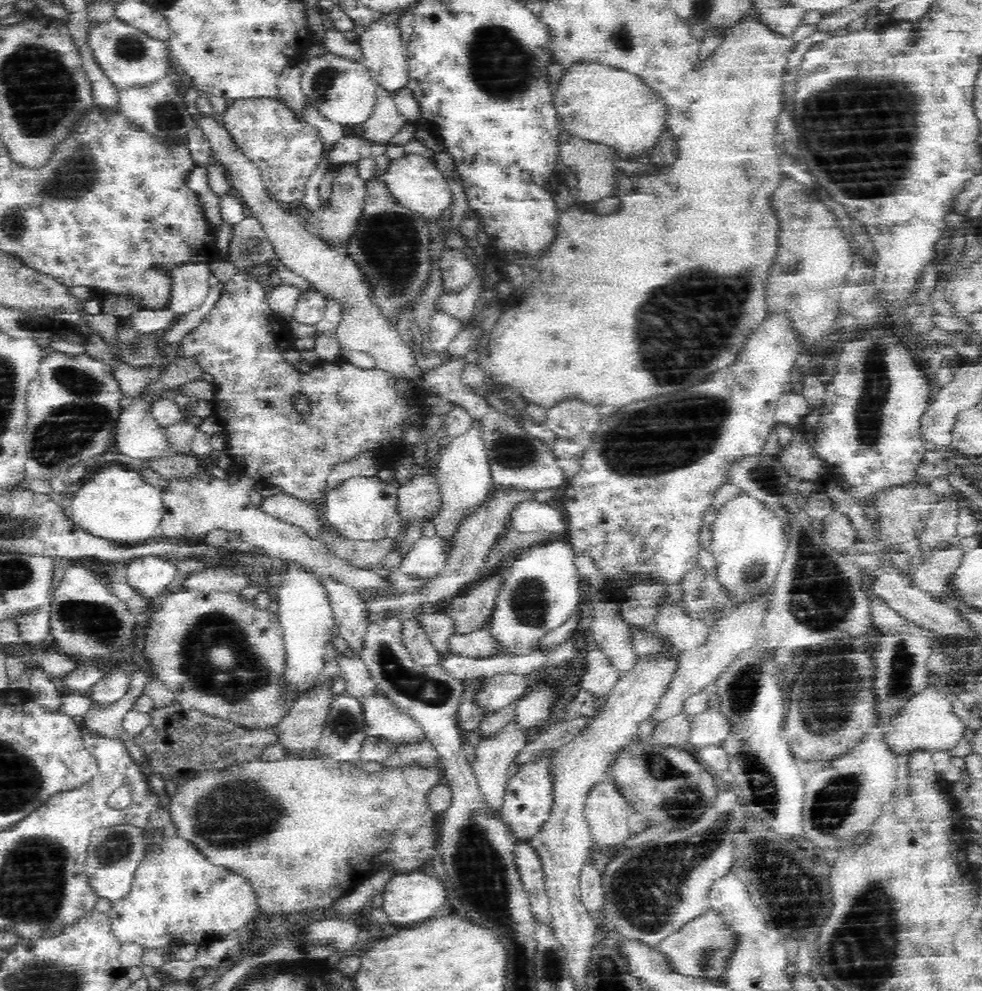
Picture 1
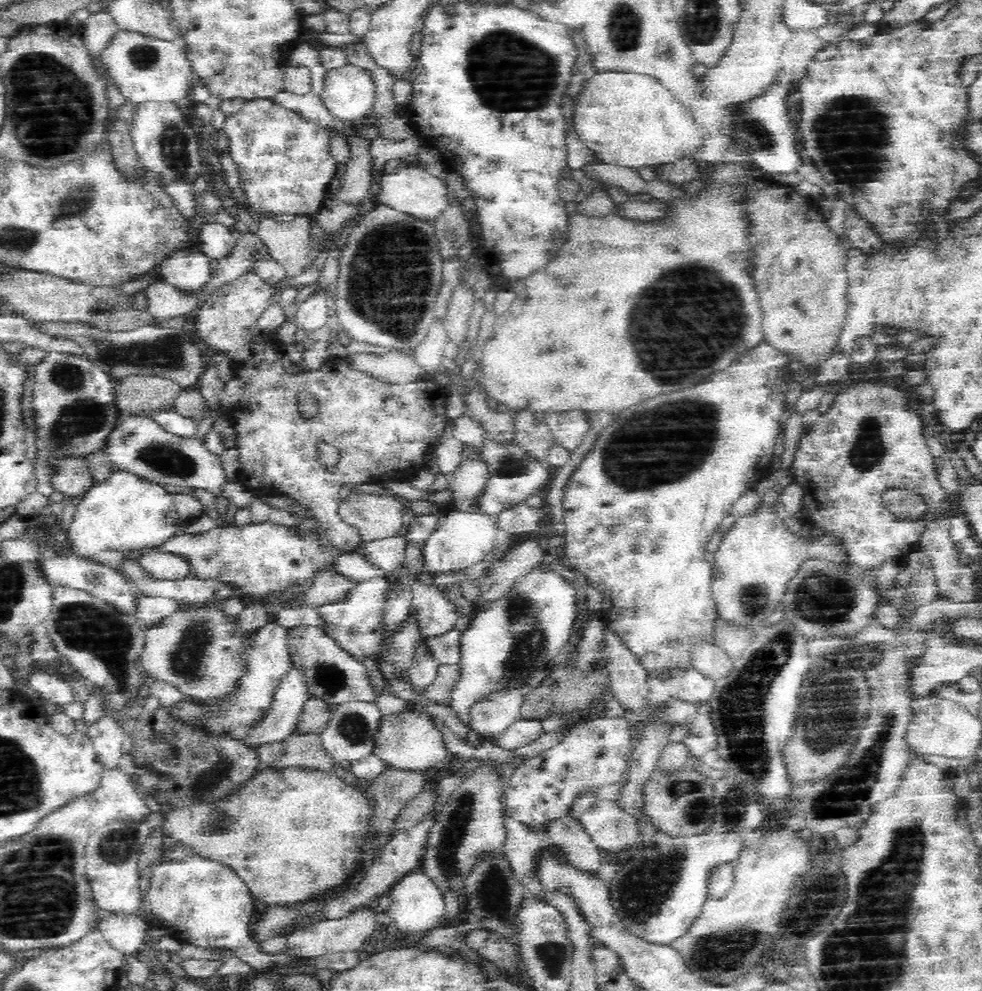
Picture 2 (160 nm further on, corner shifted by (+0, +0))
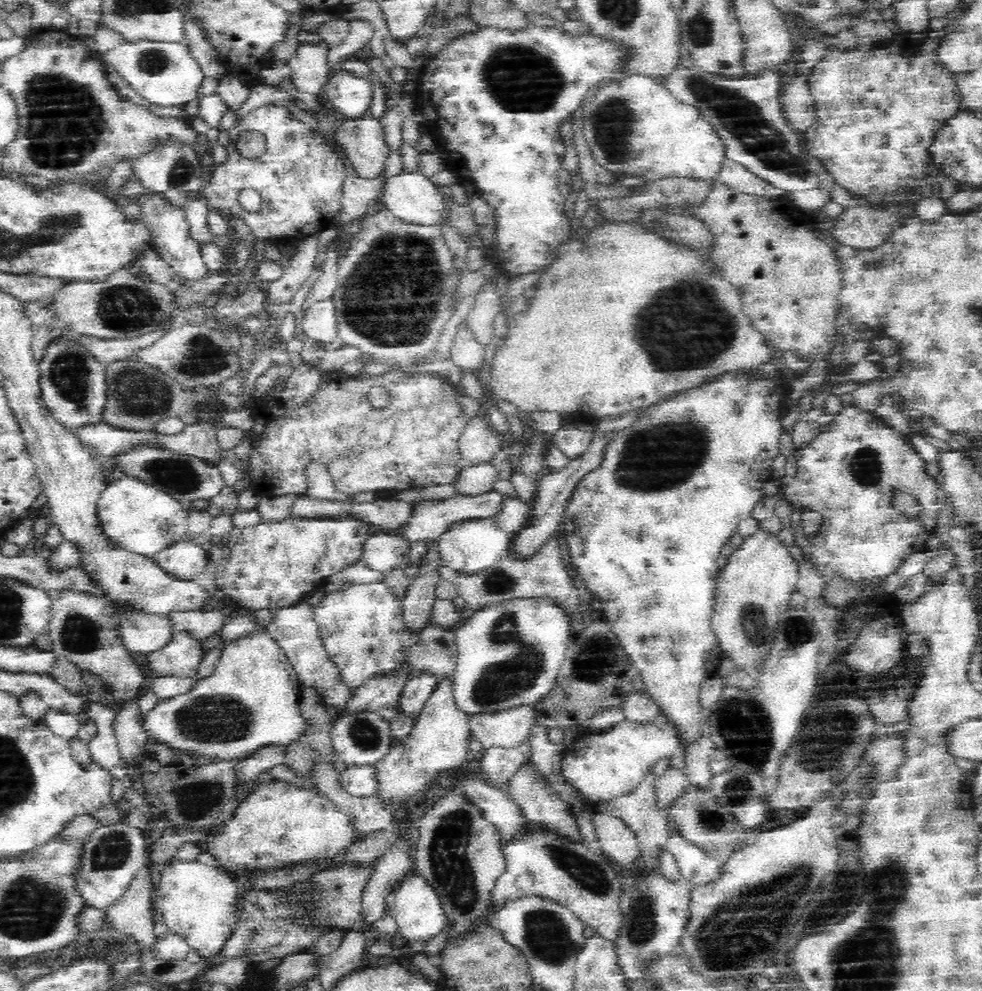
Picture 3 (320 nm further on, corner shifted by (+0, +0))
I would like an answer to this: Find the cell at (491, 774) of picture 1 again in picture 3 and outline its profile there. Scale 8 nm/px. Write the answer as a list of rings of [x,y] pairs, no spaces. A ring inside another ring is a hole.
[[[453,793],[442,798],[416,830],[420,830],[420,833],[415,833],[412,849],[413,871],[421,875],[439,894],[447,920],[451,923],[447,935],[447,940],[450,940],[482,921],[491,902],[492,890],[506,866],[503,840],[498,827],[484,817],[482,809],[470,801],[466,793]]]

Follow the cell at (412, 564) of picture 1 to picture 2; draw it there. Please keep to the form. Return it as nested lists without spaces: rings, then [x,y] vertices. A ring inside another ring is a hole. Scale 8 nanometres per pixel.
[[[440,505],[434,532],[422,546],[423,570],[430,575],[460,570],[481,561],[494,549],[498,526],[496,517],[482,512],[456,512]]]

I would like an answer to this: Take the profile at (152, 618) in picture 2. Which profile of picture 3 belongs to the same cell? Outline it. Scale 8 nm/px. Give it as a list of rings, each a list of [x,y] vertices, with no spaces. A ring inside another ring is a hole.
[[[210,608],[201,611],[170,612],[164,616],[170,621],[170,627],[174,631],[188,632],[201,642],[221,632],[224,624],[223,614]]]

